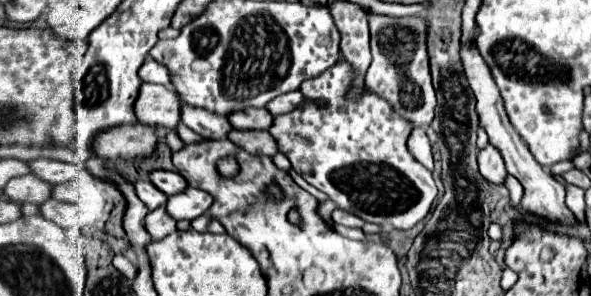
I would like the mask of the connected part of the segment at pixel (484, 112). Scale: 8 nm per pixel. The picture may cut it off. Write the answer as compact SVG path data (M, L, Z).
M472 37L472 43L470 45L464 45L462 43L462 49L460 49L460 57L462 57L462 65L464 65L464 73L466 73L466 79L468 79L468 85L476 97L476 111L478 111L478 117L480 117L480 127L486 131L488 135L488 143L492 147L496 147L504 159L504 165L506 165L506 171L508 175L516 177L522 187L524 187L524 197L520 201L522 209L524 211L530 211L532 215L536 217L542 217L542 219L554 219L558 223L566 223L566 225L574 225L574 215L572 211L566 207L564 203L564 187L560 183L556 183L540 165L538 161L532 157L532 153L528 151L528 145L522 141L522 137L516 133L516 129L512 127L508 115L506 115L506 109L504 109L504 99L500 97L500 91L492 79L492 73L490 73L490 67L486 65L486 61L482 59L482 55L478 53L476 49L476 43L474 43L474 37Z

